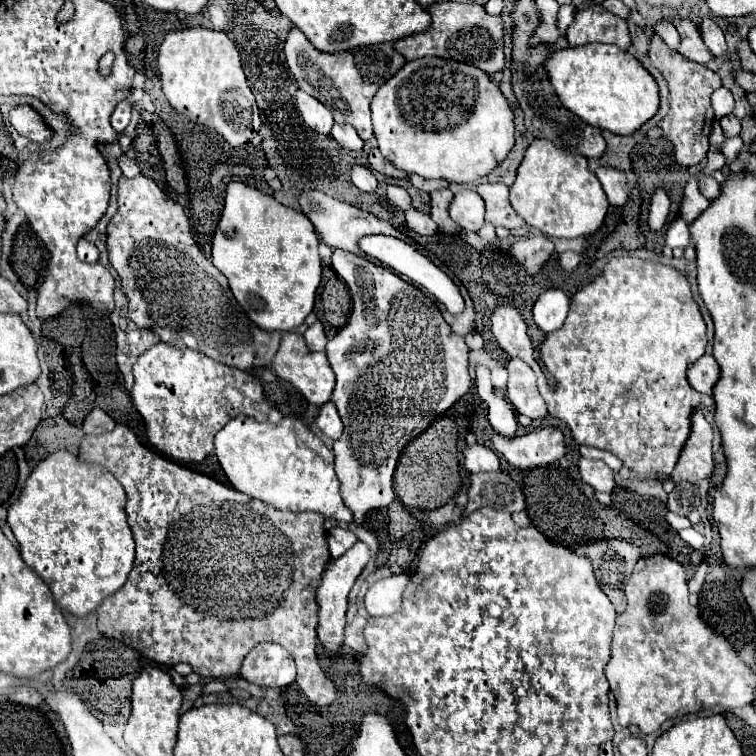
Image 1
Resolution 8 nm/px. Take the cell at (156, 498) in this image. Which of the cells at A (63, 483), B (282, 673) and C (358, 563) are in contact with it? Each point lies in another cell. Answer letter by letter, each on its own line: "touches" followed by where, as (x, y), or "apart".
A: touches (126, 519)
B: touches (279, 644)
C: touches (317, 603)

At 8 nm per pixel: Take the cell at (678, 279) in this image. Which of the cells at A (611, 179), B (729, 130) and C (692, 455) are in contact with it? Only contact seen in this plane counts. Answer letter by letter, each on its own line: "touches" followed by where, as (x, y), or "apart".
A: apart
B: apart
C: touches (686, 438)

